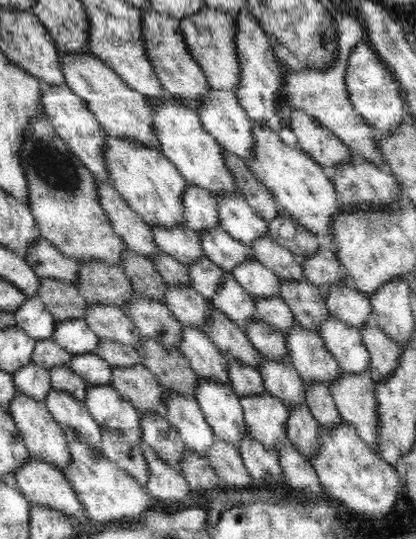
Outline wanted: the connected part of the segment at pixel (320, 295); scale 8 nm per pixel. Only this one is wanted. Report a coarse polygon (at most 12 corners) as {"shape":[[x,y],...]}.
{"shape":[[285,282],[279,297],[297,322],[319,335],[331,315],[327,289]]}

